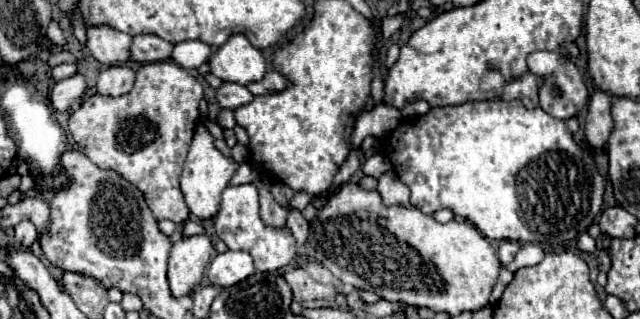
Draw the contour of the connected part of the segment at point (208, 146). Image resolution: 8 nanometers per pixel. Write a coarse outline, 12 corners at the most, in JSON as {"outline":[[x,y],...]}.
{"outline":[[200,118],[180,188],[198,220],[214,218],[236,170]]}

